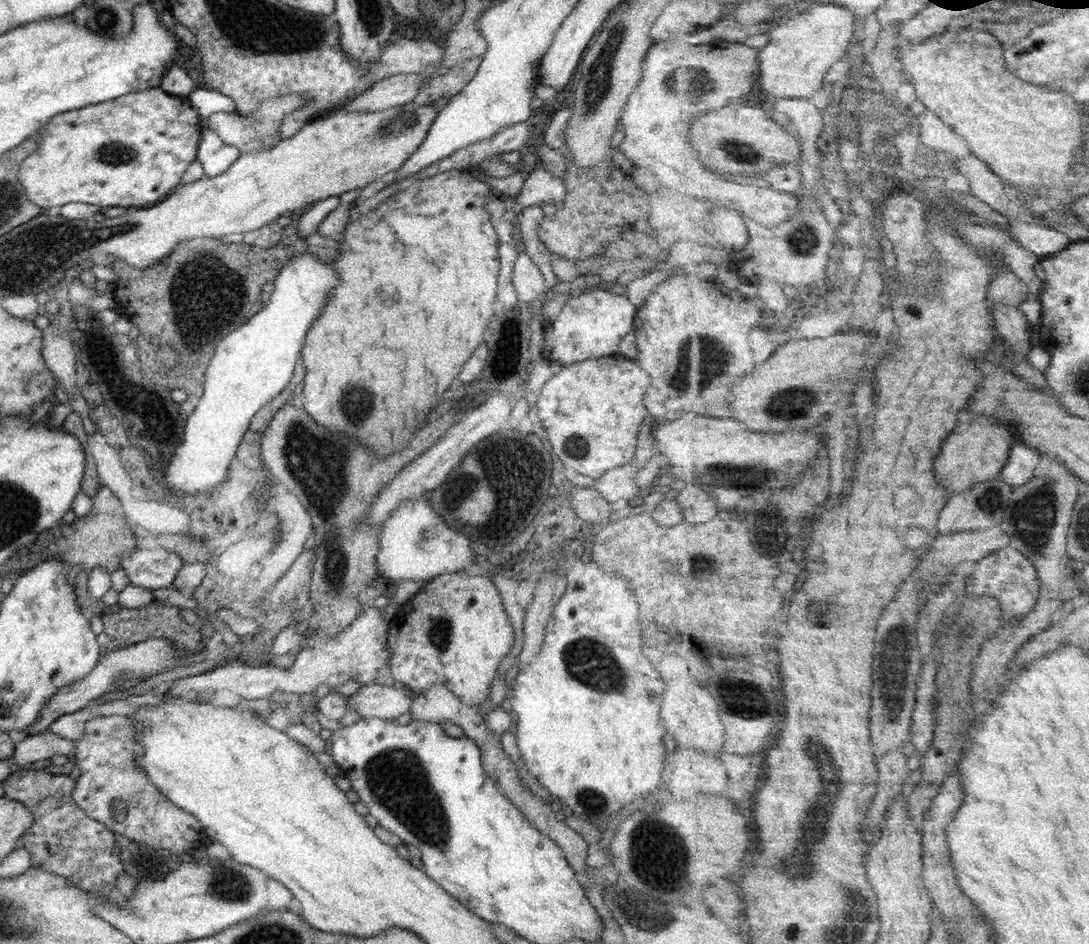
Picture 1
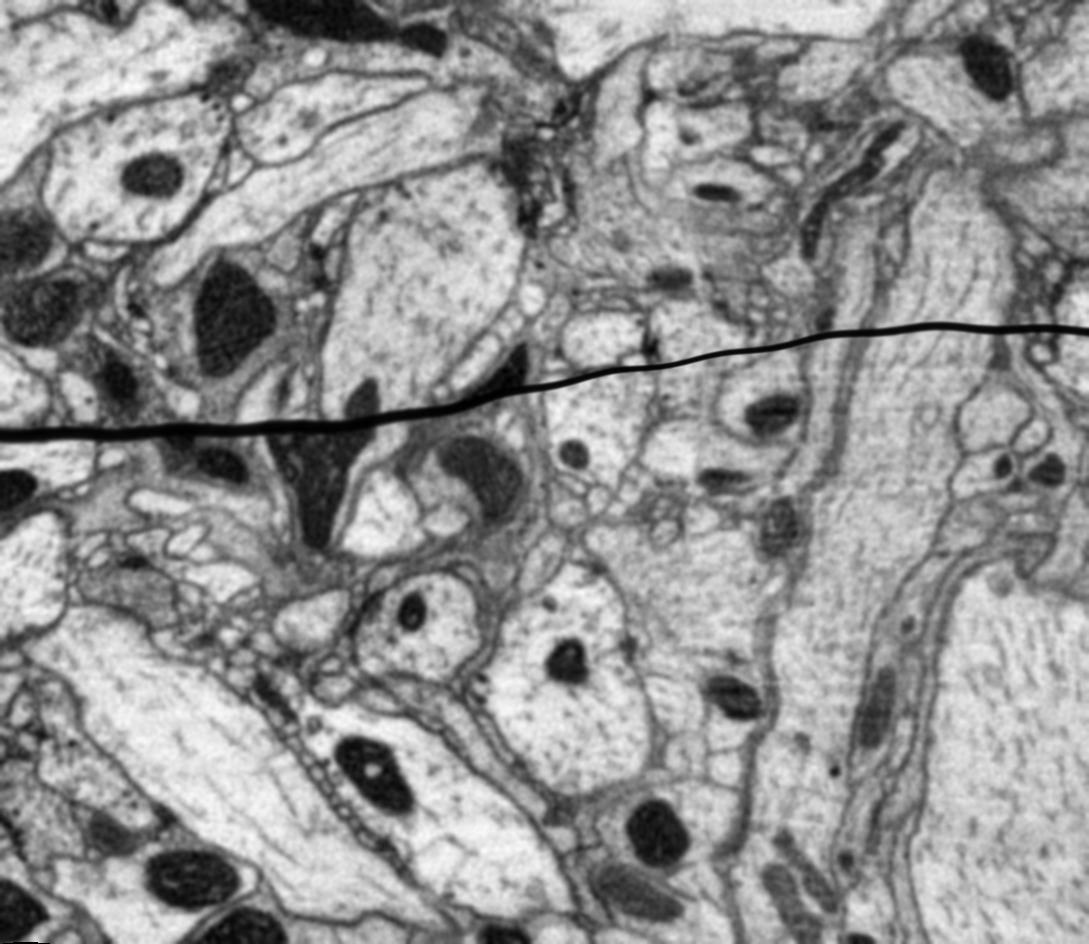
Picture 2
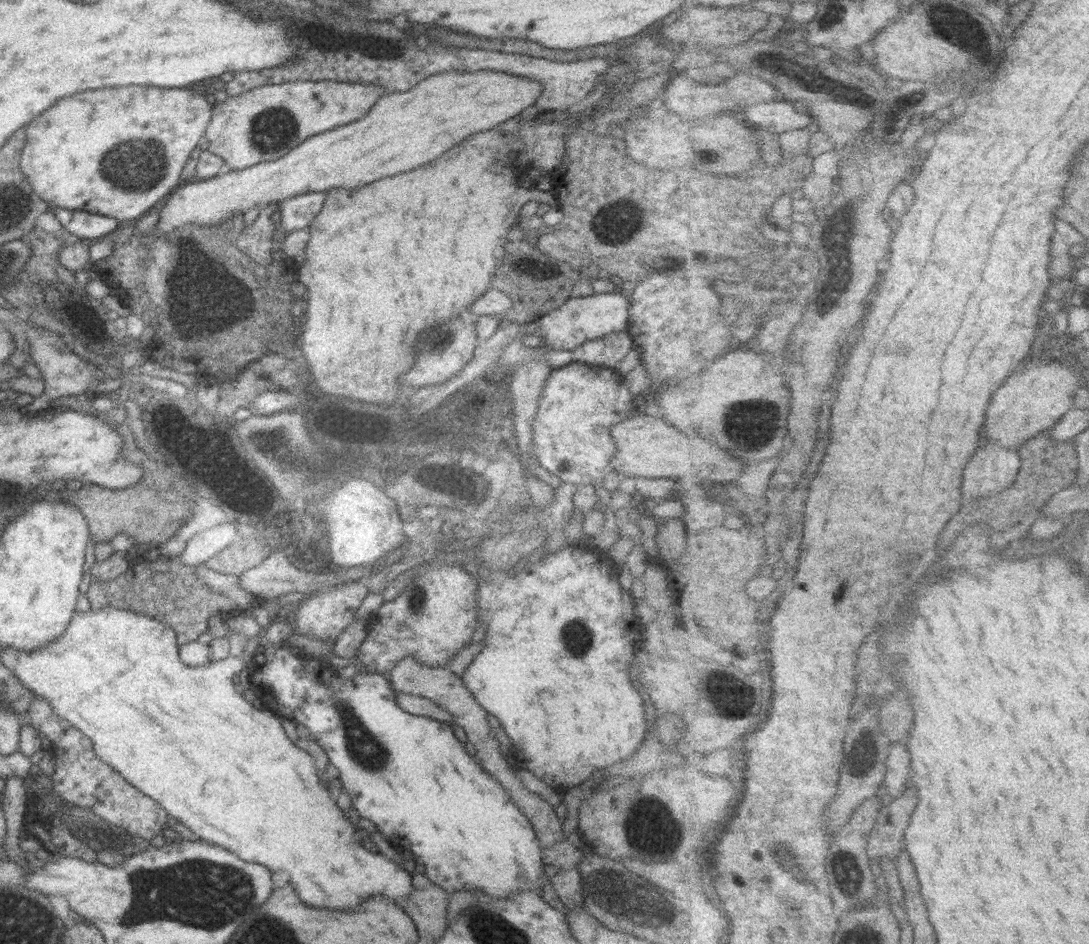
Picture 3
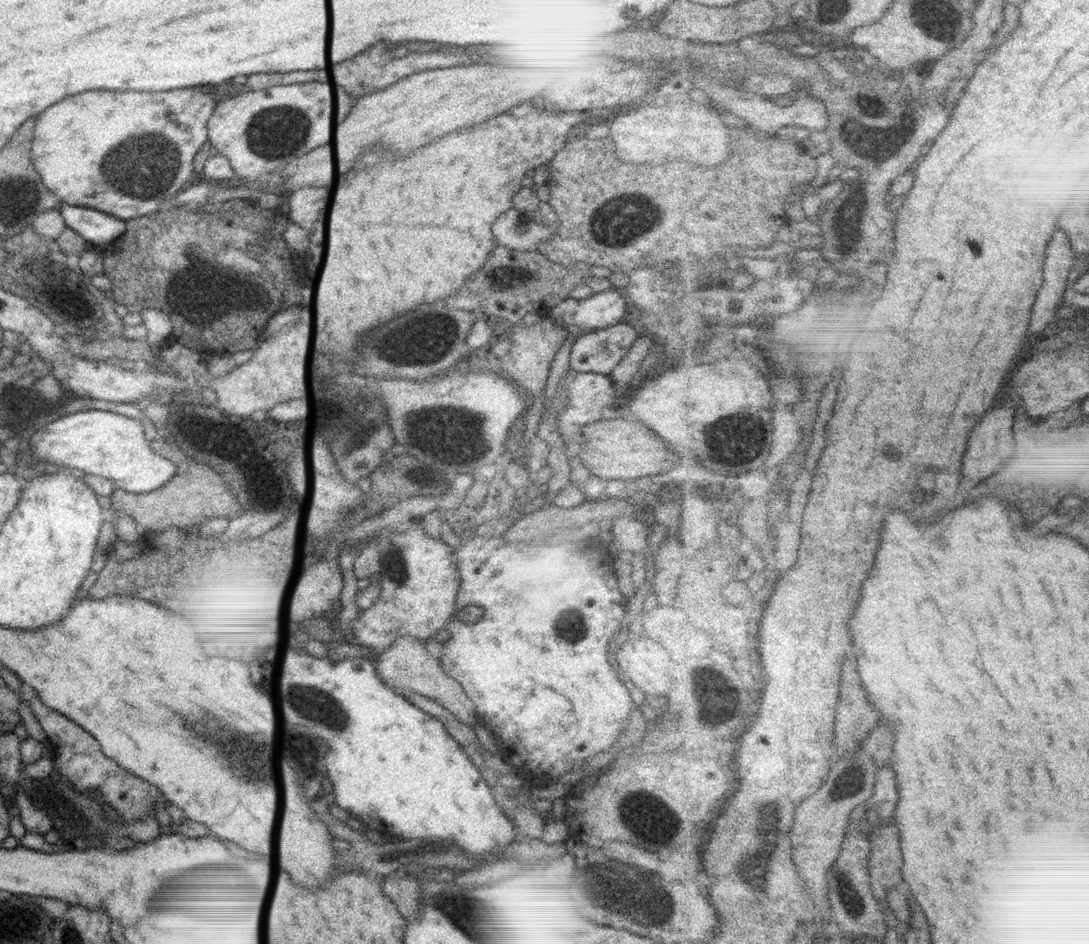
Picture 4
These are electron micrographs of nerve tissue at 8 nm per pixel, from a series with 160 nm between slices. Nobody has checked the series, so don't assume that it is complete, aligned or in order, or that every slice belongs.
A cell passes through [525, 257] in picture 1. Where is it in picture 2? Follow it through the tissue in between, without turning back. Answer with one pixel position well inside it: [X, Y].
[530, 298]

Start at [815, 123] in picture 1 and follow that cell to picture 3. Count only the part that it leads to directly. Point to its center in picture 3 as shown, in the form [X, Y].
[780, 117]

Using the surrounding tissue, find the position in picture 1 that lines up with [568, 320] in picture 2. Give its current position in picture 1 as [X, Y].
[553, 307]

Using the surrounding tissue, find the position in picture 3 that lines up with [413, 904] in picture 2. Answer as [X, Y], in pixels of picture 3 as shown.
[425, 906]

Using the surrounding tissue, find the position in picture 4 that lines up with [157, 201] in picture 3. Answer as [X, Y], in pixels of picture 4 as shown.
[163, 201]

